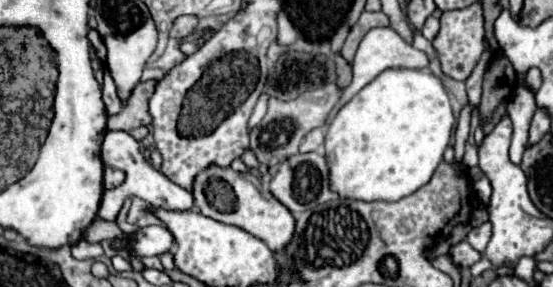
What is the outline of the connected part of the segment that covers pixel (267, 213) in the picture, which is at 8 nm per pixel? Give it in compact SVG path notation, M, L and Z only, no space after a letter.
M209 165L201 173L197 173L197 177L193 181L193 199L203 215L249 231L251 235L255 235L257 239L267 243L267 247L275 253L275 259L279 265L287 263L283 249L285 249L285 243L289 243L289 239L293 237L295 219L285 205L281 205L277 199L273 199L273 195L269 195L269 193L263 195L261 181L255 175L237 173L231 167Z

